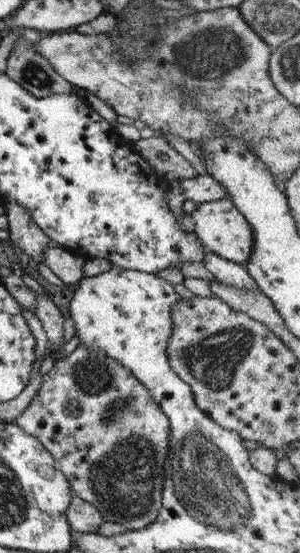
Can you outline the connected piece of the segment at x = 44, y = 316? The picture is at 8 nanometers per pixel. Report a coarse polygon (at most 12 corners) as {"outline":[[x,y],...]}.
{"outline":[[33,278],[23,282],[38,294],[35,315],[50,345],[64,346],[65,318]]}

